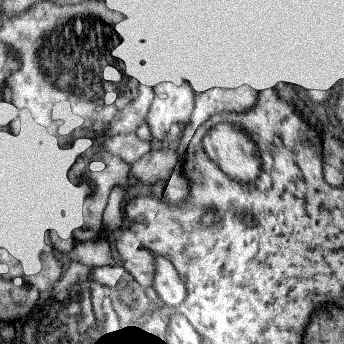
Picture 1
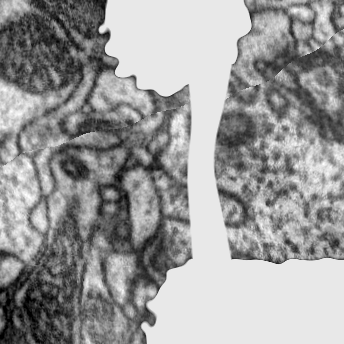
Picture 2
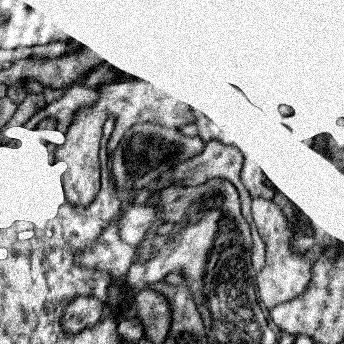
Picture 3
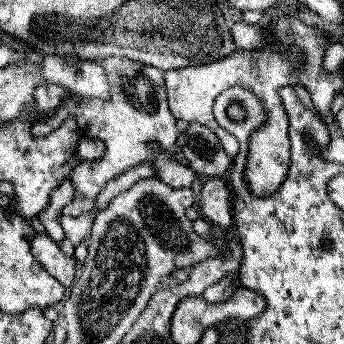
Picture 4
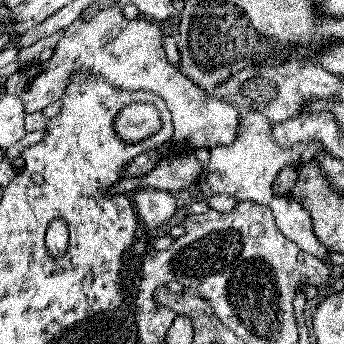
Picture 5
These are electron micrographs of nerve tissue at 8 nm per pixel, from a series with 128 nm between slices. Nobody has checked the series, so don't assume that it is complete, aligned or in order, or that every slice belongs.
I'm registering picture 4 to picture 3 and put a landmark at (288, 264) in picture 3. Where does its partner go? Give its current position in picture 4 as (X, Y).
(53, 235)

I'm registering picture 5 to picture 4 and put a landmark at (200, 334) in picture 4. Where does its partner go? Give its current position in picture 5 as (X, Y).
(172, 339)

